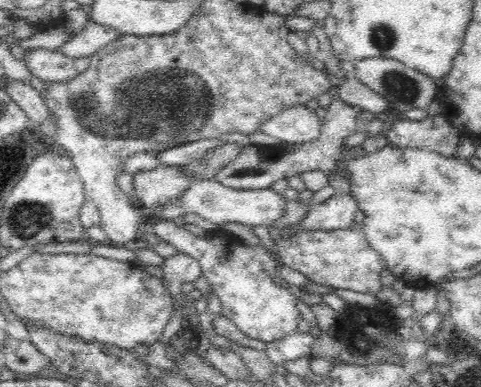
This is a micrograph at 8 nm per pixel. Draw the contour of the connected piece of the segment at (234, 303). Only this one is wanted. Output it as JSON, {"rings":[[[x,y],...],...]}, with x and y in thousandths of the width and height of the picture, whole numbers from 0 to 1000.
{"rings":[[[318,568],[308,589],[328,610],[331,623],[362,633],[370,654],[395,661],[416,680],[432,739],[459,780],[457,811],[486,832],[493,850],[516,873],[559,886],[615,855],[628,822],[613,770],[601,749],[570,726],[574,713],[582,713],[574,698],[578,677],[543,630],[503,633],[491,612],[457,594],[414,615],[380,587],[366,584],[360,571]]]}

